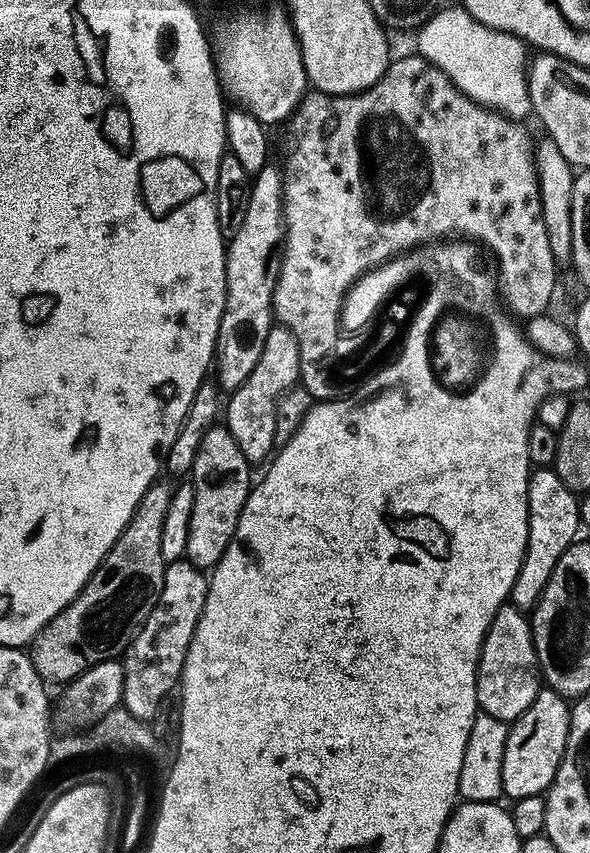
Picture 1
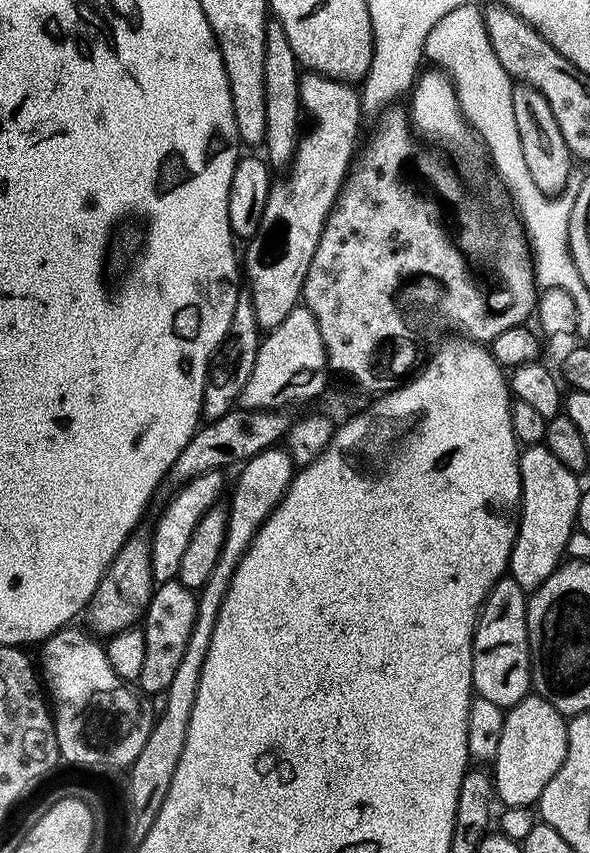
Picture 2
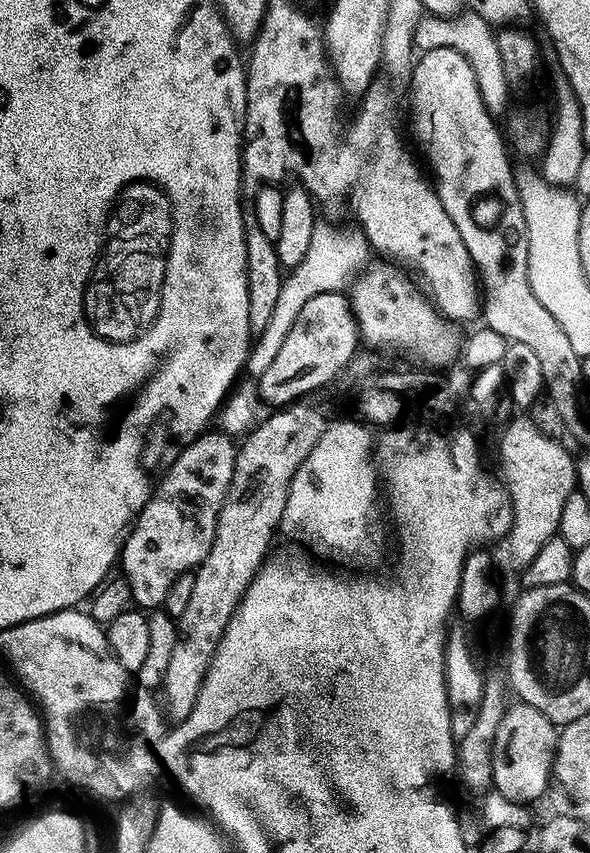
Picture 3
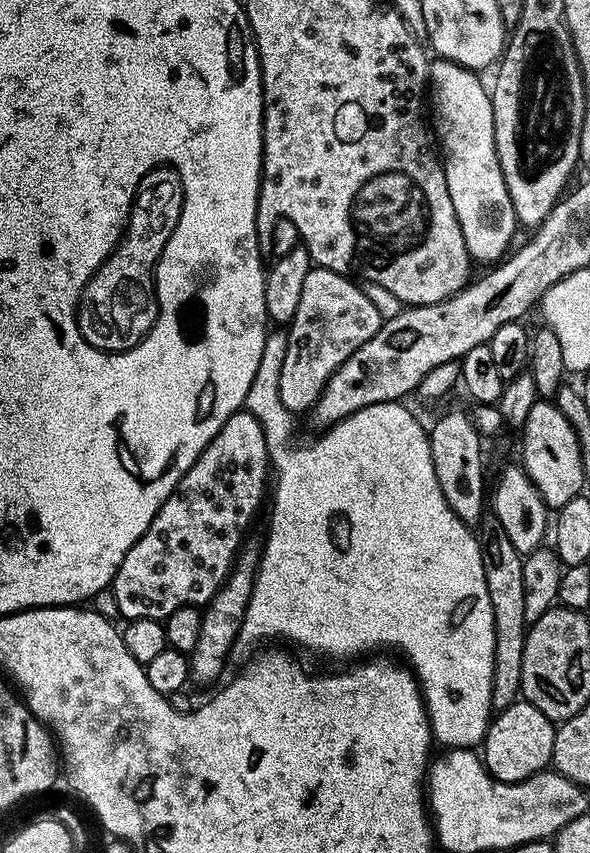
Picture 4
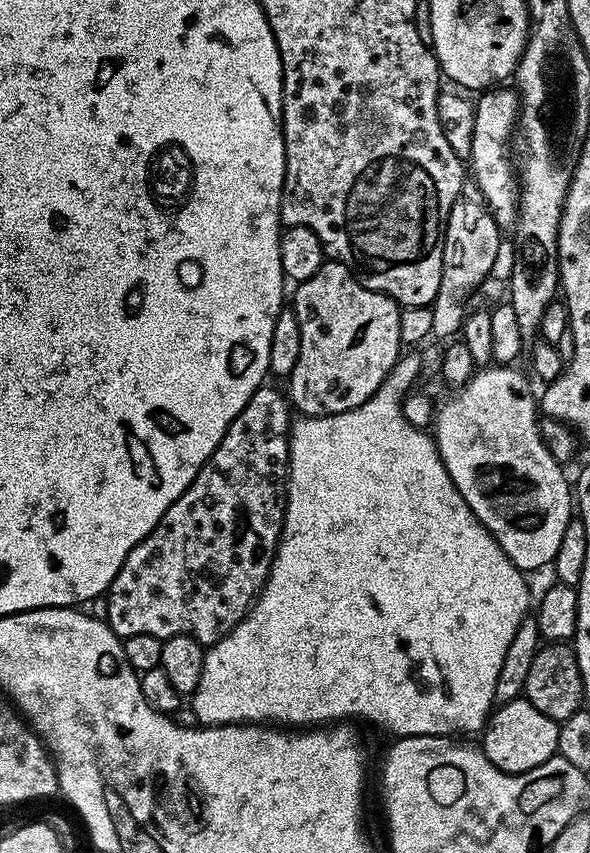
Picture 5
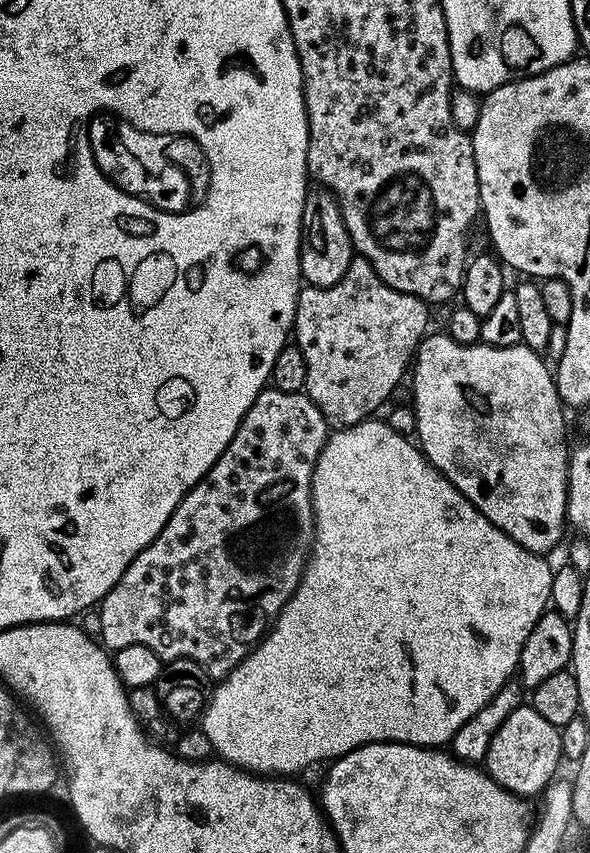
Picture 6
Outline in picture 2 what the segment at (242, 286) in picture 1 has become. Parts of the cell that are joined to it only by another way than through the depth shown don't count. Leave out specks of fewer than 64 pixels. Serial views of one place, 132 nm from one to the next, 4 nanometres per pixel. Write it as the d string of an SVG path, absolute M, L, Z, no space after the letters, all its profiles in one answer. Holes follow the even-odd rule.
M305 71L299 77L300 107L312 119L312 129L299 137L296 154L291 160L285 180L277 179L266 198L266 210L262 210L262 222L258 230L247 241L242 252L242 276L246 281L246 292L254 306L256 321L261 329L271 330L278 327L282 318L290 314L290 310L298 307L302 300L306 274L310 270L310 262L314 262L314 250L322 238L324 223L336 200L340 197L346 177L349 175L348 163L356 148L356 138L360 134L360 92L351 83L323 76L321 72Z

